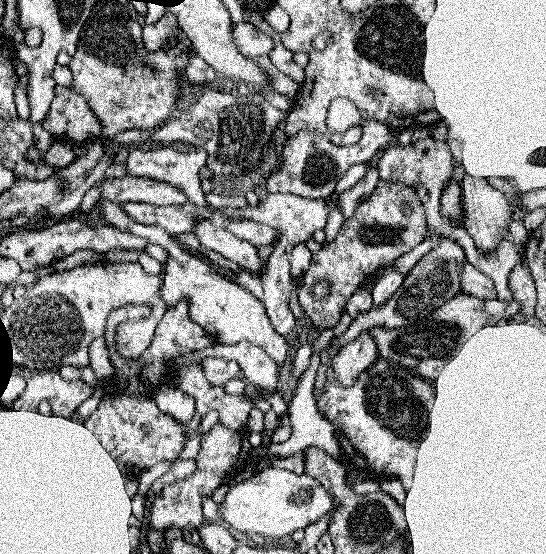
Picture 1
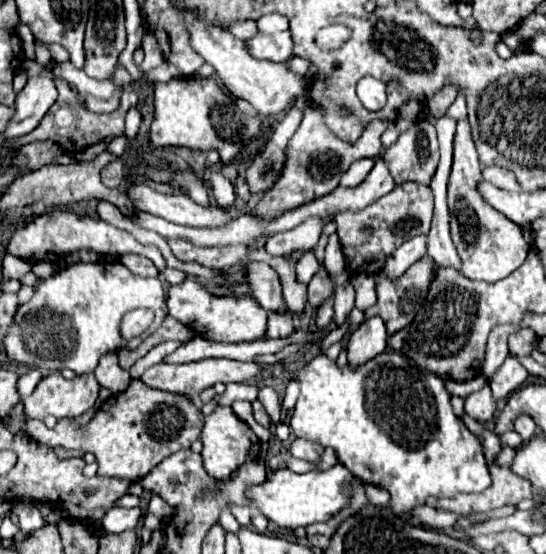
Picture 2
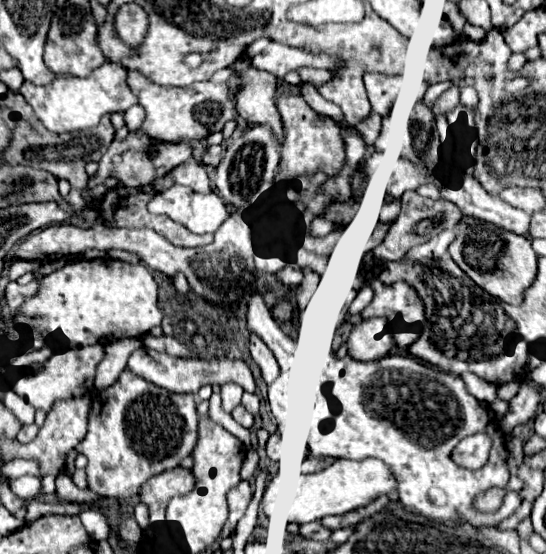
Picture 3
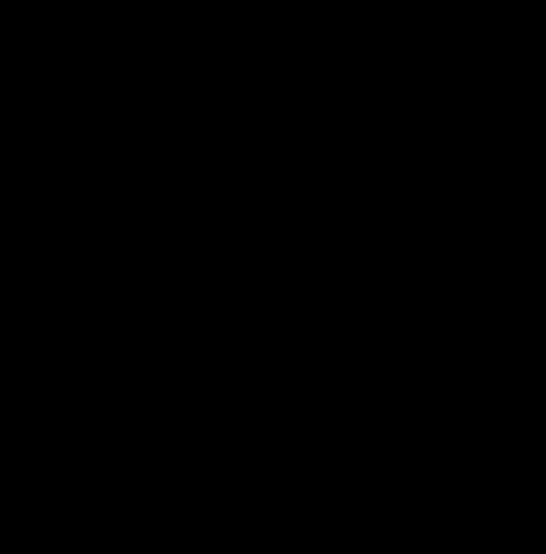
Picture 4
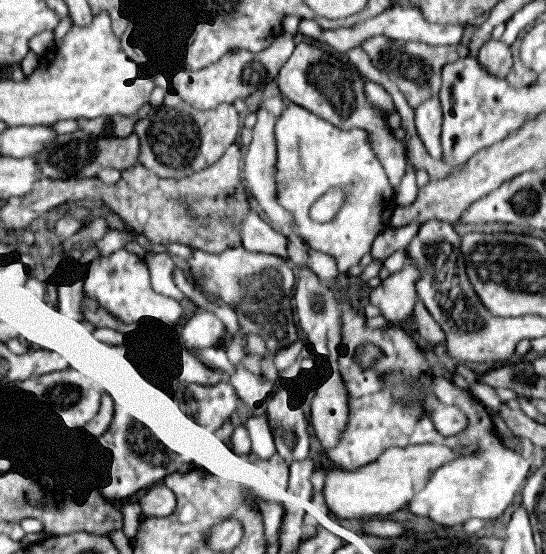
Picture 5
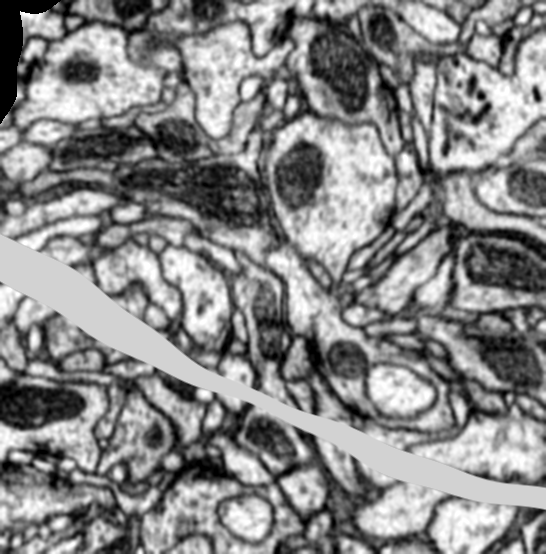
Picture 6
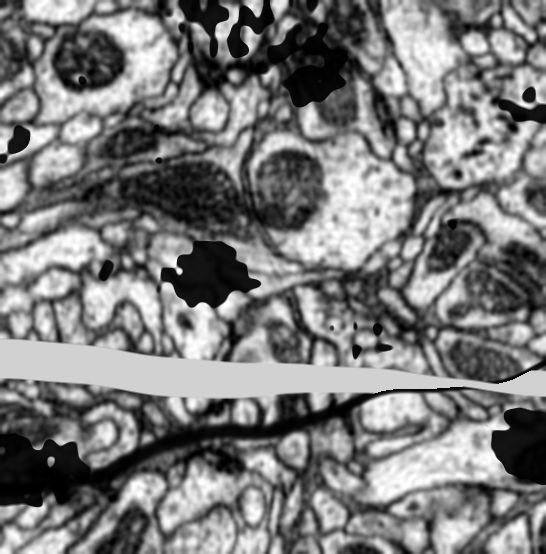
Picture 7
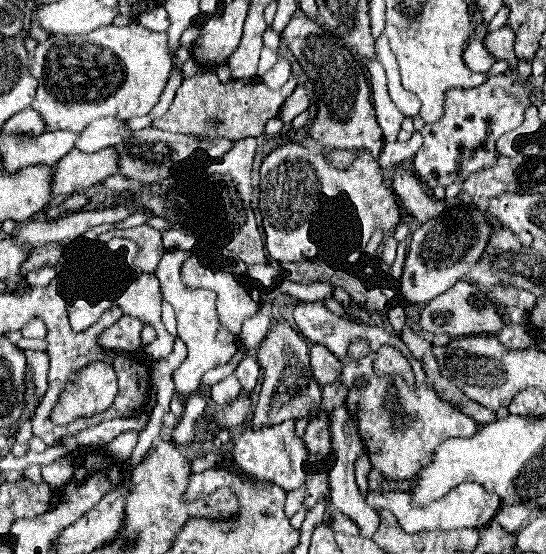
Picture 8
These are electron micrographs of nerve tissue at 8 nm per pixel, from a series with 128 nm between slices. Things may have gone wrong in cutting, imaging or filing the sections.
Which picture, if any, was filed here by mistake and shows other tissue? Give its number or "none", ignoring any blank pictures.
none

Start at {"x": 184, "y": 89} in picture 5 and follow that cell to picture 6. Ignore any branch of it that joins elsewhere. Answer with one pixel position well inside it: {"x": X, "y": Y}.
{"x": 216, "y": 62}

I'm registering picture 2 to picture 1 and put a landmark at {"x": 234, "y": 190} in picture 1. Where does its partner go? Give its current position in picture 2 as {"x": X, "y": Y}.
{"x": 234, "y": 200}

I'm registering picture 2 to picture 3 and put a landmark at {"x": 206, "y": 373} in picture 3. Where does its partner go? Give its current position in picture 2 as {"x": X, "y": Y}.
{"x": 215, "y": 370}

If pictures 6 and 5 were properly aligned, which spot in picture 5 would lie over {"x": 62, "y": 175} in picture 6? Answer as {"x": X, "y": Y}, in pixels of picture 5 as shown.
{"x": 69, "y": 185}

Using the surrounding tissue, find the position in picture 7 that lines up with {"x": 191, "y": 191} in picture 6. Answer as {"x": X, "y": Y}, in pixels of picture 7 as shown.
{"x": 171, "y": 202}

